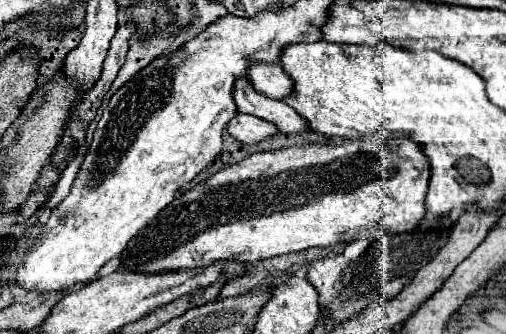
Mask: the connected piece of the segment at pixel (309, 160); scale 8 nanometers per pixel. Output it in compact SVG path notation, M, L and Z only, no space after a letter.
M385 129L359 139L343 139L341 145L327 141L251 153L241 163L219 169L193 189L177 193L151 223L127 243L121 253L121 269L167 273L209 267L217 261L239 261L249 265L309 247L369 239L377 235L377 231L411 231L425 217L429 175L429 159L423 157L419 145L415 145L415 141L411 143L405 135L395 135Z

